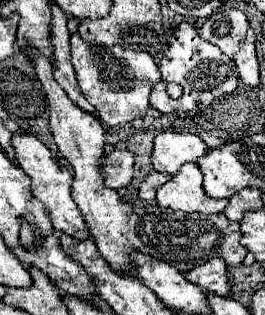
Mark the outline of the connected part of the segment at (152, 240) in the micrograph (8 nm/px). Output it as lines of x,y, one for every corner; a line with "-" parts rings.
31,47
33,65
37,71
37,77
47,93
49,101
49,121
53,139
63,153
63,157
73,167
73,185
71,195
73,201
79,205
81,215
89,227
89,233
99,249
99,253
107,259
107,263
117,271
129,271
131,269
131,249
139,249
151,257
157,257
161,261
167,261
169,265
177,267
181,273
187,273
189,269
213,259
221,257
227,265
239,265
243,263
247,249
241,245
241,229
239,223
229,221
223,213
217,215
201,215
201,213
181,213
173,209
163,209
159,205
149,205
145,211
141,209
141,215
129,205
123,203
115,189
105,187
103,177
103,161
105,161
105,139
107,131
99,117
93,113
81,111
57,85
53,79
53,67
47,57
43,57
35,47

